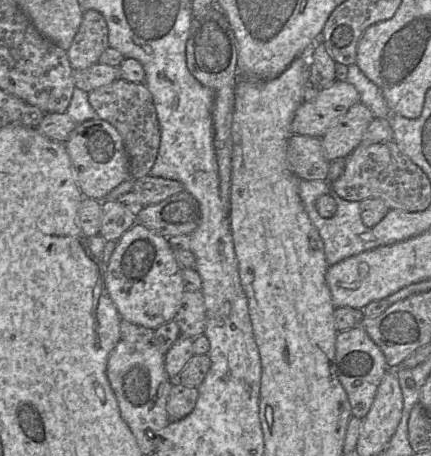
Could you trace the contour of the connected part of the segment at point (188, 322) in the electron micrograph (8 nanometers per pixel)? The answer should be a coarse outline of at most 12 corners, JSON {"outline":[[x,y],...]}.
{"outline":[[185,291],[173,319],[180,335],[203,335],[207,311],[201,291]]}

